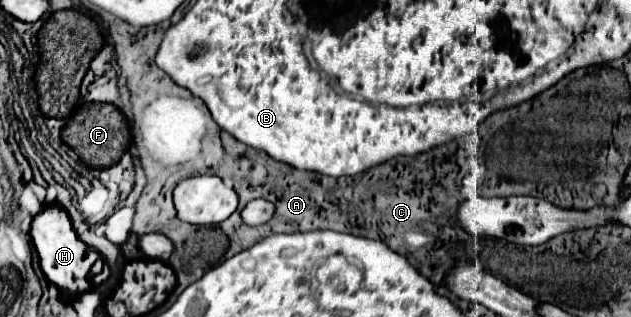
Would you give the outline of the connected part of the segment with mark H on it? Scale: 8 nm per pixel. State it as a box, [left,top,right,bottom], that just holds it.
[30,202,108,298]

